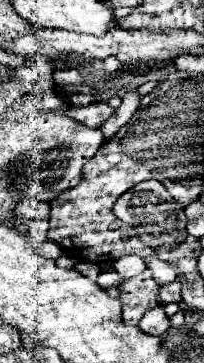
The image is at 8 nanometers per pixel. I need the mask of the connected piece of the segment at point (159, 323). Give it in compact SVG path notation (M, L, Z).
M156 306L156 308L148 310L148 312L142 316L138 328L140 328L142 332L146 332L146 334L160 336L160 334L164 334L164 332L170 328L170 318L166 316L166 312L164 312L162 306Z

